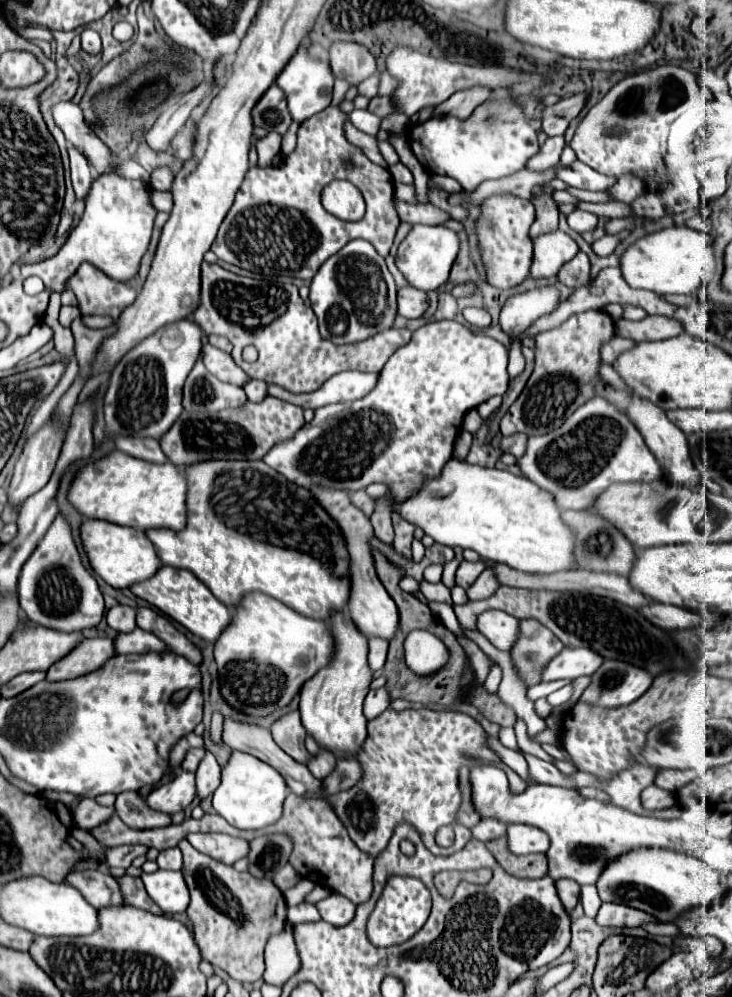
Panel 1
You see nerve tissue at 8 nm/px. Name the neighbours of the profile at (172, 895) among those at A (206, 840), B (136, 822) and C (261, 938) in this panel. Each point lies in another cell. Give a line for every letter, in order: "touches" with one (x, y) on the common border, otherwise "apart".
A: apart
B: apart
C: touches (188, 890)

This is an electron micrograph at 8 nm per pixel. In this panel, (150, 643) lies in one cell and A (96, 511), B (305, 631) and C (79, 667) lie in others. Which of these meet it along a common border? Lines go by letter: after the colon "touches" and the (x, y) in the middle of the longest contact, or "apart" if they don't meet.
A: apart
B: apart
C: touches (115, 646)

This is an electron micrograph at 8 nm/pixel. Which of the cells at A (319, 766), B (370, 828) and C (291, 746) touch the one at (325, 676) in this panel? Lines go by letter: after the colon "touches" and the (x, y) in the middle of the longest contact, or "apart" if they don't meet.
A: touches (330, 753)
B: touches (364, 739)
C: touches (301, 724)

